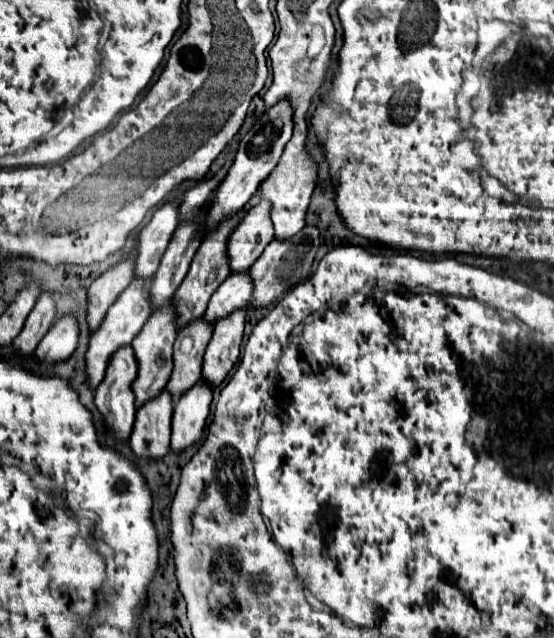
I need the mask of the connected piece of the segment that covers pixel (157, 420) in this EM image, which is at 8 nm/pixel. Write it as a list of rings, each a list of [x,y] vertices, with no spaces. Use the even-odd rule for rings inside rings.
[[[164,391],[152,405],[138,409],[130,435],[130,449],[136,457],[162,459],[170,451],[170,417],[172,397]]]

